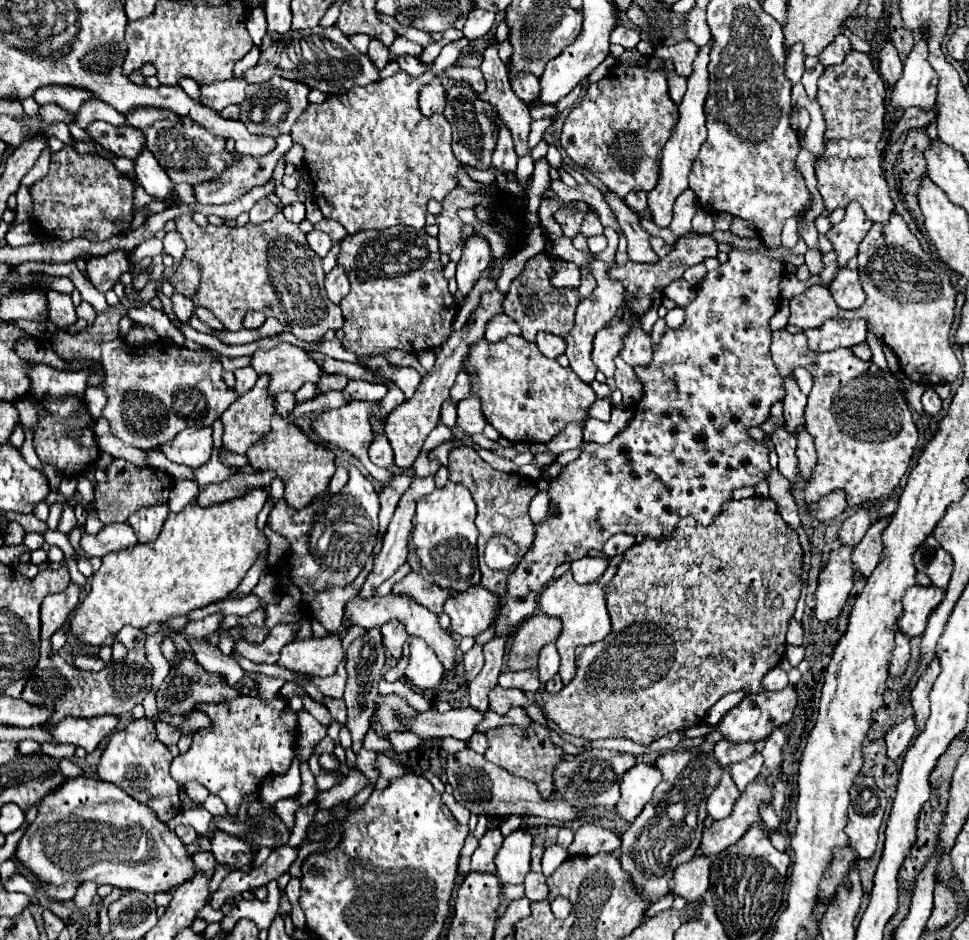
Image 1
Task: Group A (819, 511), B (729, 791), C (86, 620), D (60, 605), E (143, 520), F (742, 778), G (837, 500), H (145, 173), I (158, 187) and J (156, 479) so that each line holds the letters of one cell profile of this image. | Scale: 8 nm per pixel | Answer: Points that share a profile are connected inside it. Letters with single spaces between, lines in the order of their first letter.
A G
B
C
D
E
F
H I
J

